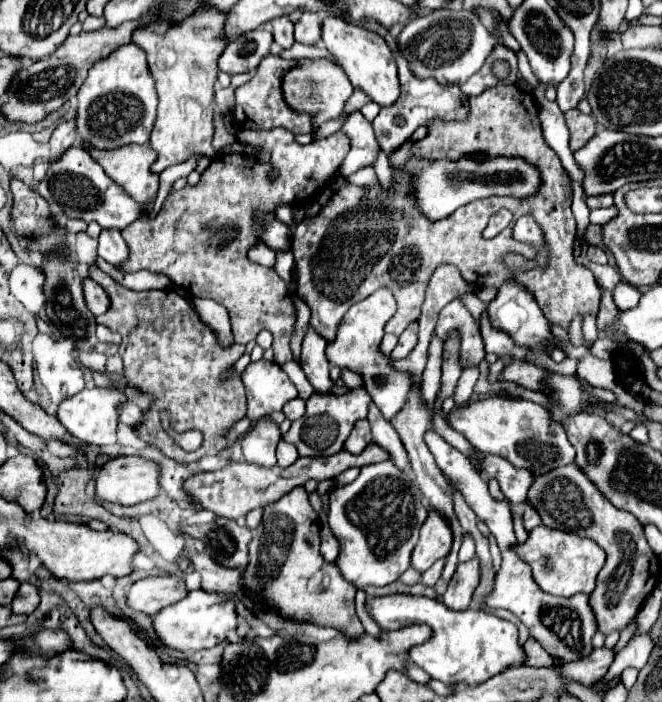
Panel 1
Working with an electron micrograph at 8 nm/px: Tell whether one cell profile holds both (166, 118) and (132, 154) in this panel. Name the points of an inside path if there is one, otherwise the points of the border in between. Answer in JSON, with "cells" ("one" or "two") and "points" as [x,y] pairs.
{"cells":"two","points":[[149,143],[149,145],[155,150],[156,155],[155,162],[150,166],[150,170],[154,174],[159,175]]}

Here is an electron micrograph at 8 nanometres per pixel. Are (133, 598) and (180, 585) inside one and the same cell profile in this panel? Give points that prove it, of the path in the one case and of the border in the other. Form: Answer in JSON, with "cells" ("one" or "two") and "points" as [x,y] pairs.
{"cells":"one","points":[[160,594]]}

